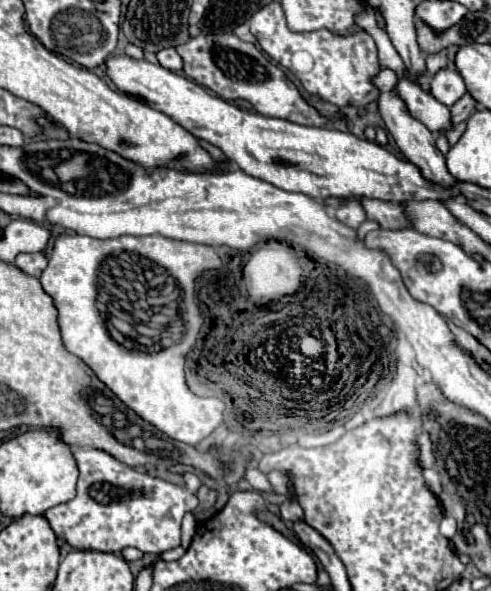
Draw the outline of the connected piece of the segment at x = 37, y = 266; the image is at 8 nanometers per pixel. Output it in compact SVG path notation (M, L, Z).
M20 253L16 257L16 267L32 277L40 277L46 265L48 265L48 259L44 253Z

